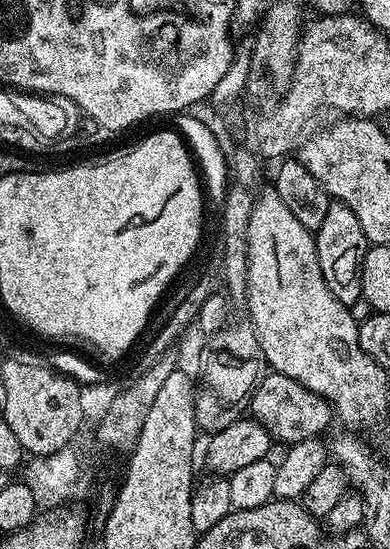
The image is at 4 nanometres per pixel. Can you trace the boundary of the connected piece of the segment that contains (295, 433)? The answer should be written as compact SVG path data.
M269 372L262 384L258 384L252 397L250 414L264 425L270 437L277 443L284 442L283 444L320 438L323 430L334 422L332 406L325 398L318 396L318 392L310 392L310 388L298 384L298 380L290 380L290 376L275 372Z

